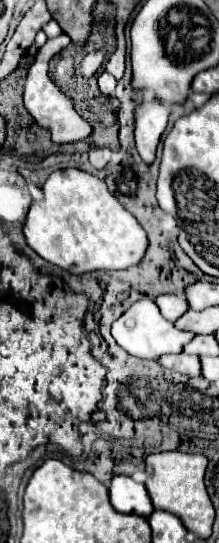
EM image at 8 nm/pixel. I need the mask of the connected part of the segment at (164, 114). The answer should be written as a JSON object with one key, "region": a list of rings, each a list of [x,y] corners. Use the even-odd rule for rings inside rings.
{"region":[[[158,100],[142,102],[136,110],[136,150],[146,164],[156,160],[156,148],[168,122],[168,108]]]}

